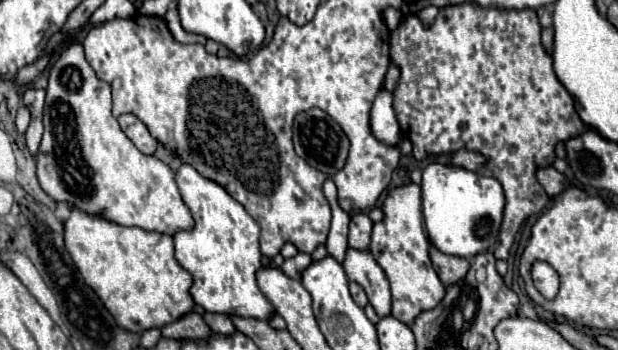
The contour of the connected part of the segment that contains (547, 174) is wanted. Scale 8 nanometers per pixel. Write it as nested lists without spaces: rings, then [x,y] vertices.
[[[538,167],[536,169],[536,179],[544,187],[548,197],[556,197],[566,187],[566,177],[562,173],[558,173],[554,167]]]

